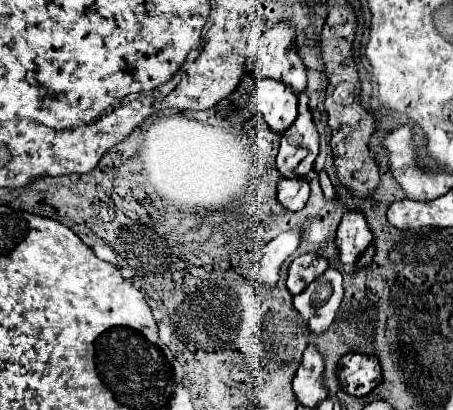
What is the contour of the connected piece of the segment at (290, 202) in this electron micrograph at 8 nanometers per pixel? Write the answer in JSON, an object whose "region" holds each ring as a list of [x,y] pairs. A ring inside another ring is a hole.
{"region":[[[281,178],[277,184],[277,200],[283,204],[283,208],[299,212],[305,208],[305,200],[309,198],[309,184],[305,178]]]}

